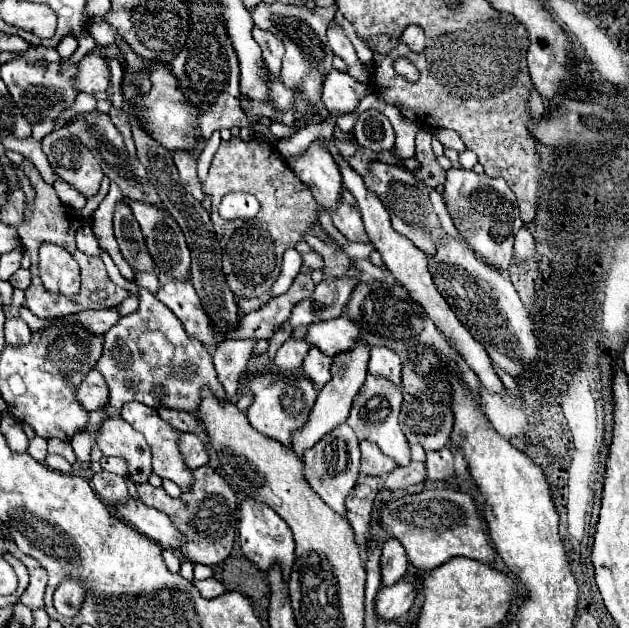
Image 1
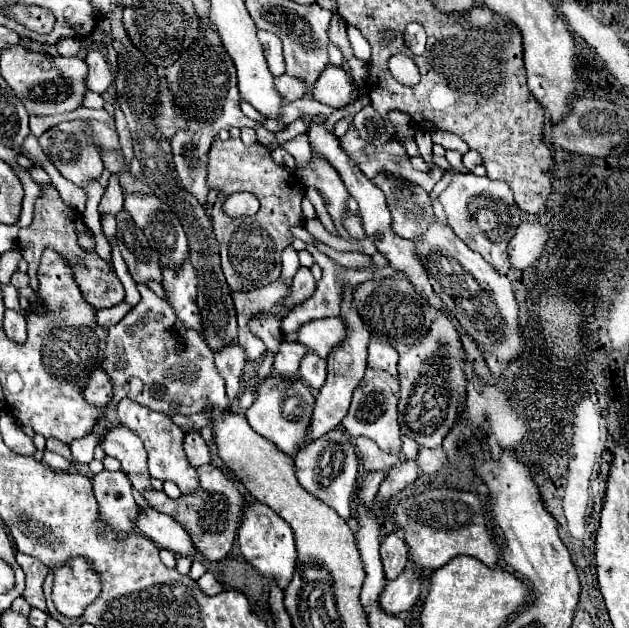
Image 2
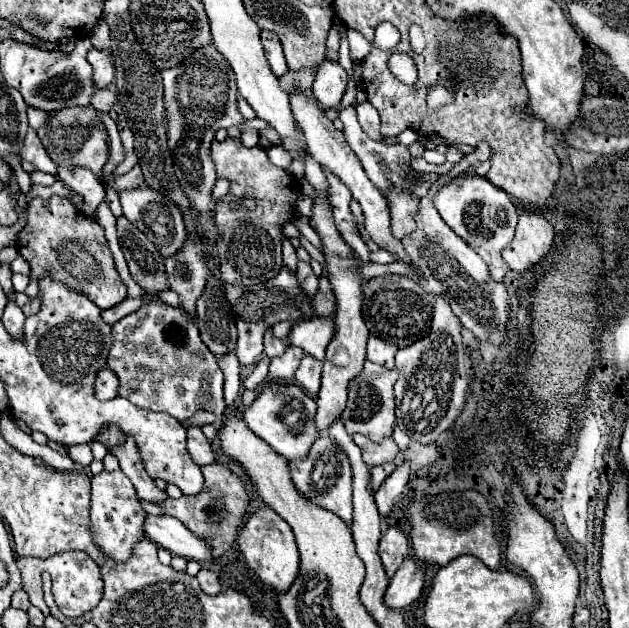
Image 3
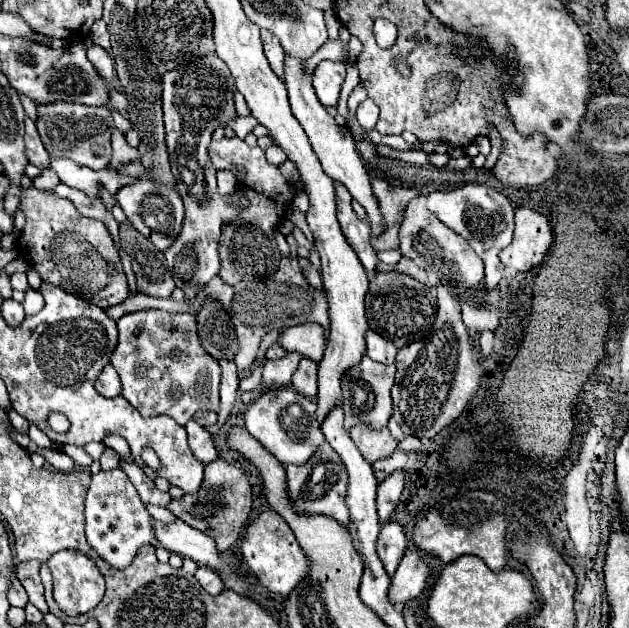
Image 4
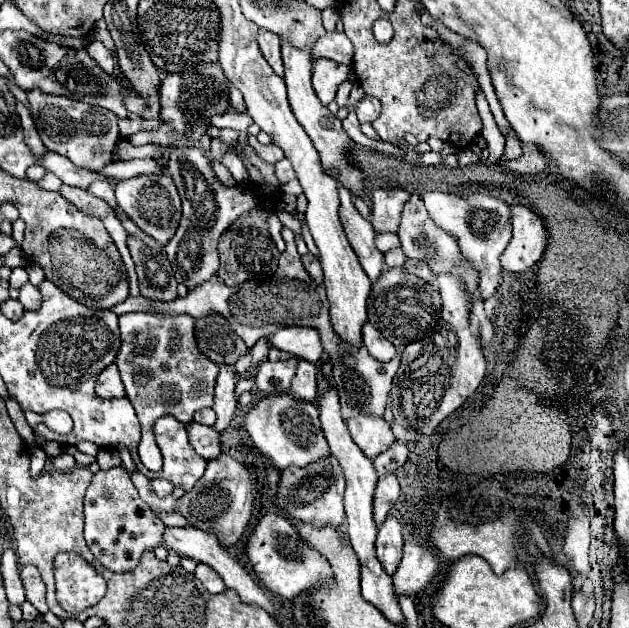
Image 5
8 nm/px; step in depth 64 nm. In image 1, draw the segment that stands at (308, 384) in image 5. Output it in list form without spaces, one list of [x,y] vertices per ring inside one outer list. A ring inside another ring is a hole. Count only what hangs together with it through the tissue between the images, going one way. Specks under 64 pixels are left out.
[[[316,346],[310,348],[310,352],[308,352],[308,356],[306,356],[304,364],[302,364],[302,370],[314,382],[316,390],[320,390],[332,378],[330,364],[332,364],[332,358],[330,356],[322,354],[320,348],[316,348]]]

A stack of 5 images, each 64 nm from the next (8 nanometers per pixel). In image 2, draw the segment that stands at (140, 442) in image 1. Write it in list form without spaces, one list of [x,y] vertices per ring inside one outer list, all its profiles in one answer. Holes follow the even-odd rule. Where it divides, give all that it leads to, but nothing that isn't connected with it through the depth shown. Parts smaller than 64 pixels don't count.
[[[126,426],[110,428],[100,442],[104,454],[114,456],[122,462],[122,472],[130,478],[132,486],[140,492],[152,488],[148,474],[148,454],[138,434],[132,434]]]

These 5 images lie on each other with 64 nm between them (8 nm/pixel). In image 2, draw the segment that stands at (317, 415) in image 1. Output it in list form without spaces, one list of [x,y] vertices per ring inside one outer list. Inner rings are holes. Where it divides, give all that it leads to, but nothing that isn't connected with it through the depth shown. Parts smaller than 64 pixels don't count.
[[[346,290],[344,294],[344,302],[342,302],[342,318],[346,322],[346,340],[336,346],[336,350],[332,350],[332,354],[328,356],[328,378],[326,384],[320,388],[318,396],[316,396],[316,406],[314,406],[314,414],[312,414],[312,422],[308,426],[308,442],[320,438],[322,434],[330,432],[332,428],[340,426],[340,422],[344,420],[344,416],[348,414],[350,408],[350,400],[352,400],[352,392],[356,390],[356,386],[360,384],[360,380],[364,378],[364,370],[366,370],[366,356],[368,356],[368,340],[370,334],[364,328],[358,312],[352,308],[352,290]]]

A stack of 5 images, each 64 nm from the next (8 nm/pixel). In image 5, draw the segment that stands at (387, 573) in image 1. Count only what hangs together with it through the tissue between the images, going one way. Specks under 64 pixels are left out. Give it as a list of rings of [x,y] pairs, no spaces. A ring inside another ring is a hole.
[[[388,516],[386,522],[380,526],[378,530],[378,538],[376,538],[376,552],[378,552],[378,560],[384,566],[384,570],[392,576],[400,564],[402,558],[402,526],[396,518]]]

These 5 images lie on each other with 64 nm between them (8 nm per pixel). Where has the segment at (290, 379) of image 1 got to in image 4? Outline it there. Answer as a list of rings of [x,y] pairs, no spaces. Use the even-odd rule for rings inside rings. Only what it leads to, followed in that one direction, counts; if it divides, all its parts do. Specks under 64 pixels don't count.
[[[274,388],[264,392],[250,404],[244,414],[244,422],[248,432],[284,466],[306,462],[324,442],[324,434],[316,420],[316,402],[298,394],[294,388]]]

